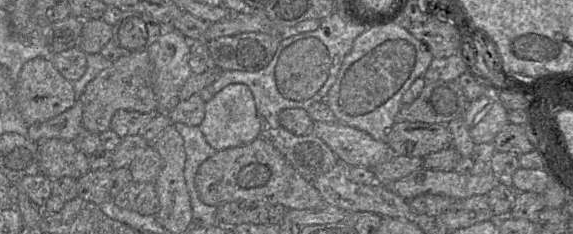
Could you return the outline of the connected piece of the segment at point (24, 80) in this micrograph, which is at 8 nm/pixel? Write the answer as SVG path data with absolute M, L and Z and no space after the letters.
M36 57L22 66L16 82L16 99L19 115L31 126L48 121L70 109L76 102L76 95L73 82L63 77L50 58Z

